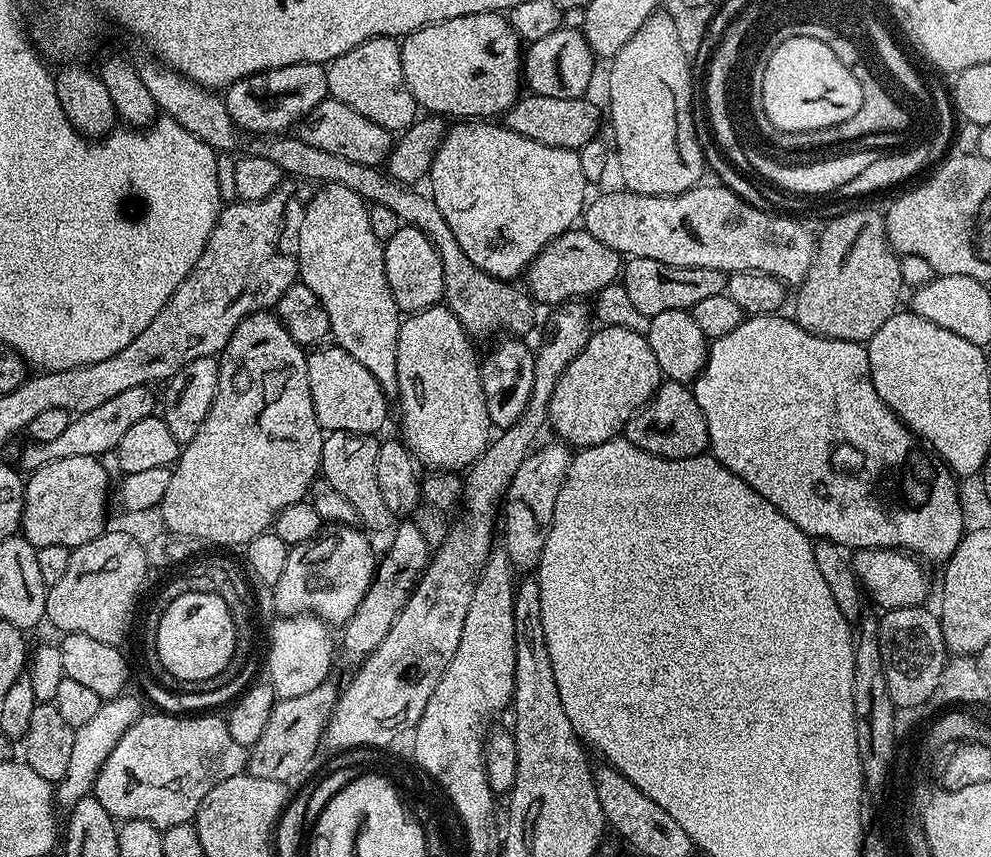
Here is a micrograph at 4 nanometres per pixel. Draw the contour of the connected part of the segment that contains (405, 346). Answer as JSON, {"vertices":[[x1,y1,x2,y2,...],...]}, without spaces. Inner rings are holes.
{"vertices":[[443,303,436,304,432,308,427,308,421,312,414,312,405,315,400,321,400,329,398,330,398,346,396,347,396,357,398,358,398,401,400,400,400,432,404,444,408,447,408,451,421,465,429,464,429,469,443,470,445,472,455,473,456,468,461,470,467,469,476,463,484,451,488,449,490,443,490,435,488,430,493,427,490,418,487,416,486,397,483,393,482,378,480,377,480,360,478,352,472,349,473,341,470,339,469,333,465,332,462,322,458,322,458,318]]}

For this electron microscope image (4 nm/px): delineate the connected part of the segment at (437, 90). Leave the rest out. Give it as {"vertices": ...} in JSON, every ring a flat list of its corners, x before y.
{"vertices":[[499,11,466,14,462,18,450,18,437,24,427,24,416,32,409,32,407,36,403,37,400,44,400,57,406,86,410,90,410,94,414,94,417,105,425,113,435,114,441,118,449,118,448,116,456,116,452,118,500,118,516,103,522,92,522,41,516,37,512,27,508,25,507,15,501,14]]}

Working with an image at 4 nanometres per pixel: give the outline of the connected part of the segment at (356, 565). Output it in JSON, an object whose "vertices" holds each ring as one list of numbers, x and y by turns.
{"vertices":[[328,524,321,527,312,540,291,545,282,578,278,578,276,587,270,592,280,614,311,614,332,626,347,624,354,610,358,610,376,572,378,552,372,549,367,538,359,527]]}

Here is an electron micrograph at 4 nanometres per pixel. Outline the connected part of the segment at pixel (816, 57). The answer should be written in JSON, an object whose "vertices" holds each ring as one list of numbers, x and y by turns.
{"vertices":[[810,37,790,38,774,50,766,62,761,96,764,119,777,132,822,130,846,122,862,105,858,79,830,46]]}

